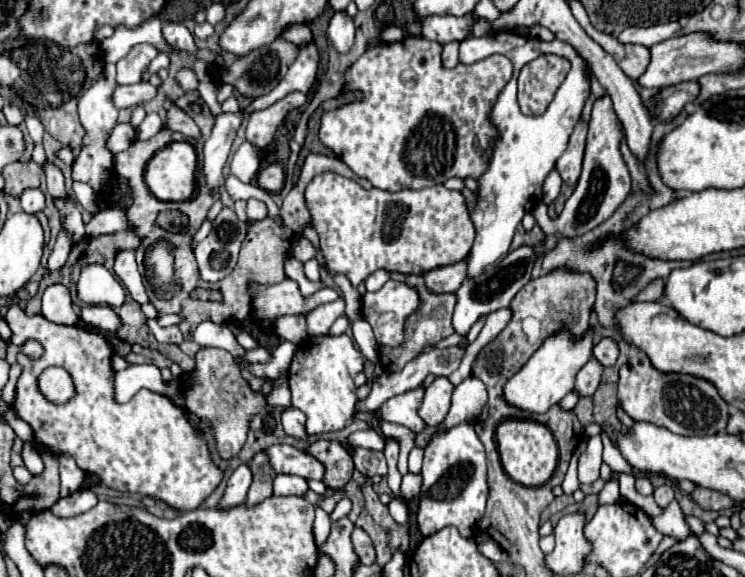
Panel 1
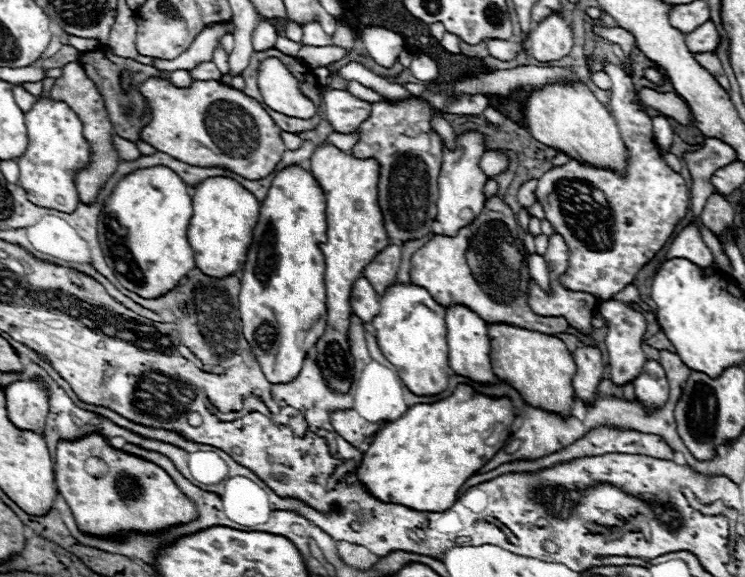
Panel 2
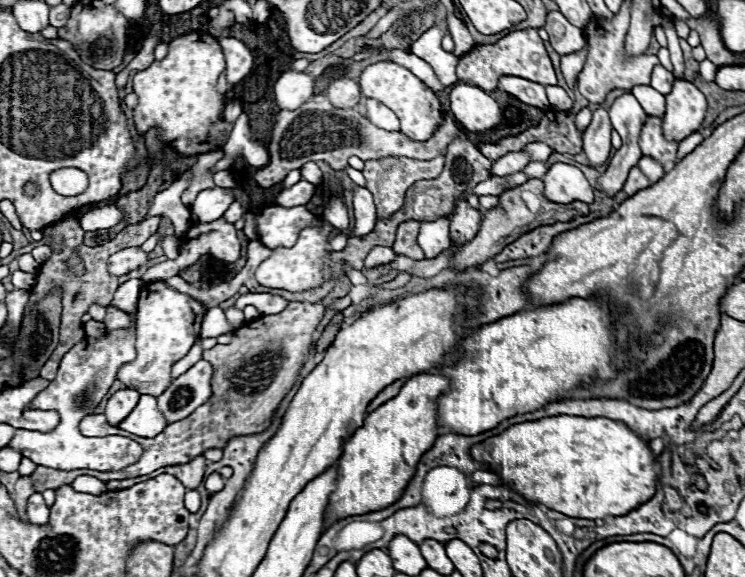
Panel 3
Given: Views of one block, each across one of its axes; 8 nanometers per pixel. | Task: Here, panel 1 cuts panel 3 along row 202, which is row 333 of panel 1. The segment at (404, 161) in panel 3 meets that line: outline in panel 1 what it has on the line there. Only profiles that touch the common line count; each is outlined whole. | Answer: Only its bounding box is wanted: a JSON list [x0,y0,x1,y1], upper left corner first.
[362,280,418,346]

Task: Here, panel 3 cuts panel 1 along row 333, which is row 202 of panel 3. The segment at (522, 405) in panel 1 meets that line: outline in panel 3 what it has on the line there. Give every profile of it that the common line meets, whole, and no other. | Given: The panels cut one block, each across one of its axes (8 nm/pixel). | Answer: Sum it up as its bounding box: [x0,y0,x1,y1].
[544,162,594,204]

